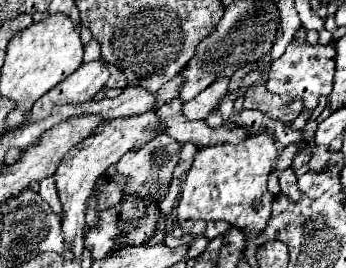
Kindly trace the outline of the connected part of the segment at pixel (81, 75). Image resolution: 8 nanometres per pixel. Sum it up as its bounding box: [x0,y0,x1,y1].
[25,59,109,123]

